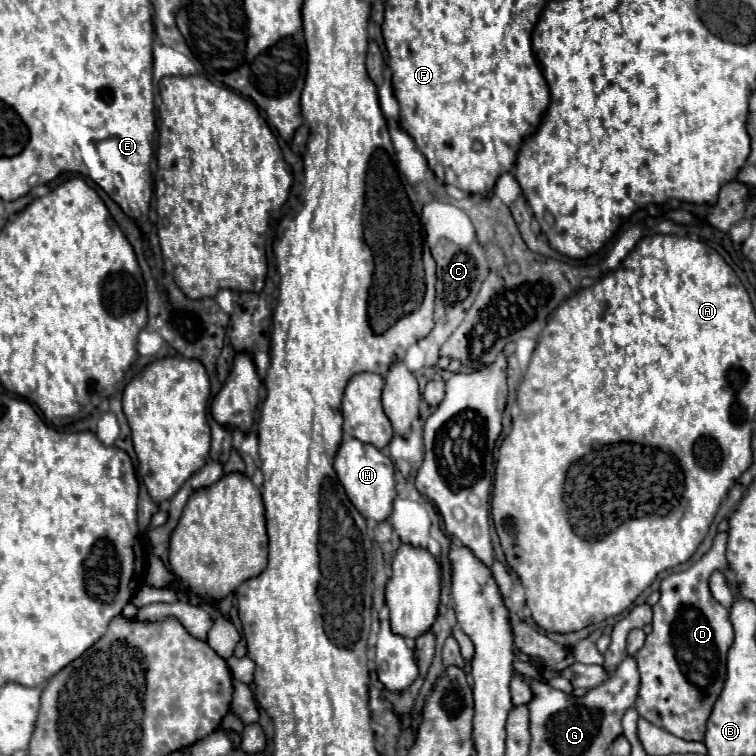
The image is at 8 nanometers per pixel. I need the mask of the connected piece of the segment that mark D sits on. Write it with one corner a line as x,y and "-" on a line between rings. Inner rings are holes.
718,534
714,538
714,546
708,554
704,554
696,564
692,564
684,572
674,572
666,576
660,584
660,600
652,606
654,610
654,622
652,632
646,636
644,646
640,652
636,652
636,662
640,670
640,692
636,700
636,710
642,718
652,722
658,728
668,730
670,734
682,738
682,740
704,740
706,734
706,722
712,714
714,702
718,700
724,680
726,680
726,656
728,648
734,642
734,630
730,624
728,610
718,604
710,590
708,590
708,578
714,570
726,570
728,562
724,560
724,534

